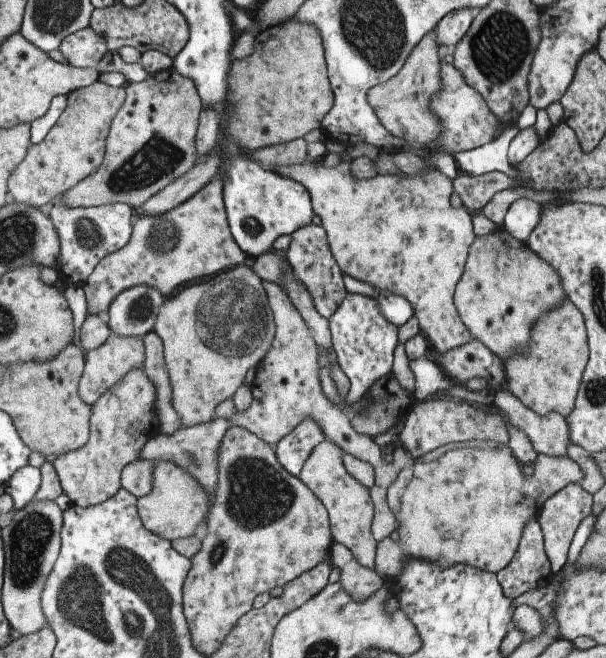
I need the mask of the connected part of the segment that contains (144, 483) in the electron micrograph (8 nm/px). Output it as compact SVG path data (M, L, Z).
M139 458L127 464L121 472L121 487L140 498L150 494L153 487L155 460Z

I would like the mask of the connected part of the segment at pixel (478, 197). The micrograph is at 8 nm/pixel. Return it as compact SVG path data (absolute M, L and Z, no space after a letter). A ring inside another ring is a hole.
M500 171L476 176L464 173L453 180L453 192L461 198L463 206L472 215L480 212L497 192L520 186L518 176L513 178Z

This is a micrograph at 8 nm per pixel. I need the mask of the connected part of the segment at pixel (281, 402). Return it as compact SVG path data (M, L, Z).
M263 281L262 286L267 294L268 306L273 312L275 335L269 351L256 366L257 371L250 385L253 402L250 403L248 409L238 411L233 397L227 398L216 407L216 418L227 420L232 427L238 426L253 432L260 440L267 442L273 448L303 420L309 418L318 423L326 440L339 446L344 454L363 460L374 469L374 486L369 488L374 509L371 533L378 543L386 537L390 538L398 531L399 521L390 510L387 492L390 486L396 482L398 473L408 464L414 464L415 460L408 456L406 449L396 446L392 452L392 461L387 462L384 460L382 448L377 442L374 442L372 437L354 430L350 414L333 406L323 391L319 379L319 368L321 367L319 348L315 339L310 337L309 328L304 319L291 303L282 286L268 281Z

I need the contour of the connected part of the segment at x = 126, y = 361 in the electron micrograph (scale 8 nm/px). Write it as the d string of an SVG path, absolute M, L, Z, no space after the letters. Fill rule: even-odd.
M112 333L106 342L85 353L85 367L79 380L80 398L92 406L101 396L124 378L128 371L144 368L145 348L141 337L123 337Z

